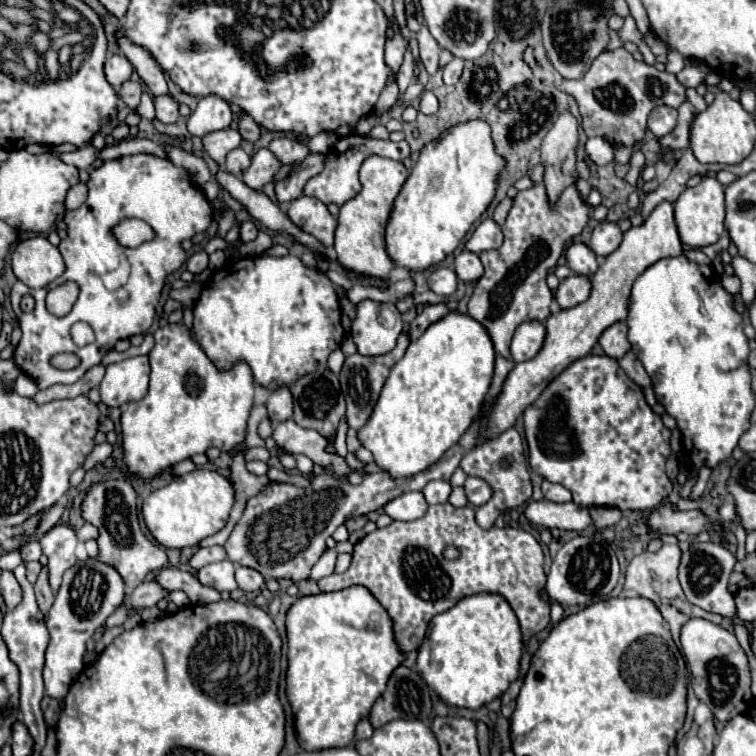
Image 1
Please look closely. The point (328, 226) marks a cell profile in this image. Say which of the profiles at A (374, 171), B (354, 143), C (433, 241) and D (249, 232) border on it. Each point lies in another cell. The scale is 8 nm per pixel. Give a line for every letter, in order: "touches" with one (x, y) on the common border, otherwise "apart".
A: touches (334, 232)
B: touches (315, 197)
C: apart
D: apart

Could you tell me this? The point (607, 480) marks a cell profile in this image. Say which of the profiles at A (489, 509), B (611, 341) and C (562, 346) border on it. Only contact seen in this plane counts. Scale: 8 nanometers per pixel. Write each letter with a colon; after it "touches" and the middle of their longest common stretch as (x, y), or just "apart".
A: touches (527, 462)
B: touches (609, 356)
C: touches (553, 379)

